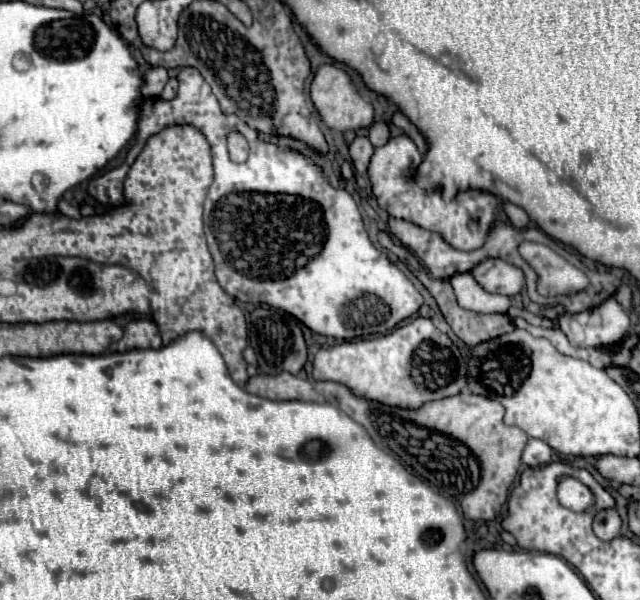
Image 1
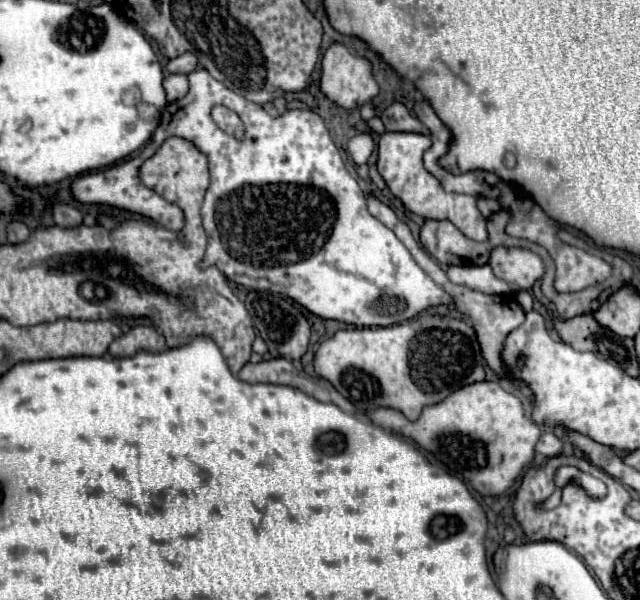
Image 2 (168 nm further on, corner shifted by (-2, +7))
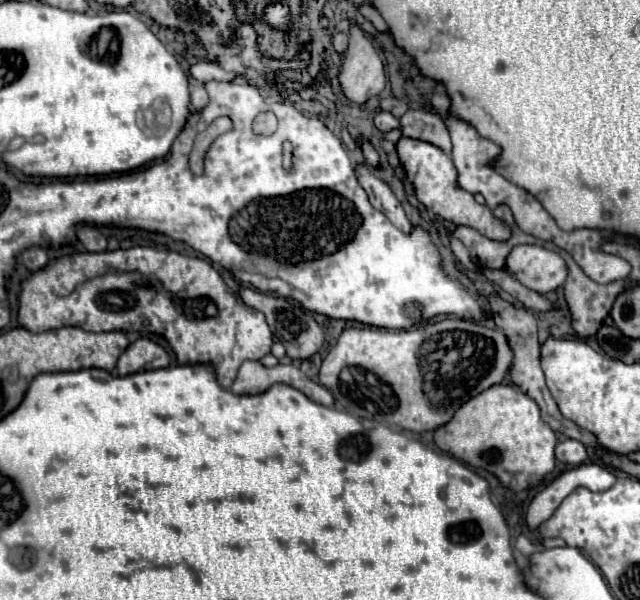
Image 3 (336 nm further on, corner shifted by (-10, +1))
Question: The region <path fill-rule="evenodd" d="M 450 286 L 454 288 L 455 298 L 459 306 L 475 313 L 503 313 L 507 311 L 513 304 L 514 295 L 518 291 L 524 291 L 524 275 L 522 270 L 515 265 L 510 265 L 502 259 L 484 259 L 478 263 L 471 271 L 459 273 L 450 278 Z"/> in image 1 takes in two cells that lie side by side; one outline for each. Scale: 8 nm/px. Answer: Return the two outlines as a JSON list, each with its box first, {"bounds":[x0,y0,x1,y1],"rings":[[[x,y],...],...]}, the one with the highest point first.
[{"bounds":[471,259,524,298],"rings":[[[484,259],[471,271],[473,279],[486,292],[507,295],[515,298],[518,291],[524,291],[524,275],[515,265],[510,265],[502,259]]]},{"bounds":[449,272,513,314],"rings":[[[469,272],[454,275],[449,283],[454,288],[459,306],[475,313],[507,314],[513,304],[513,299],[507,295],[484,291]]]}]

